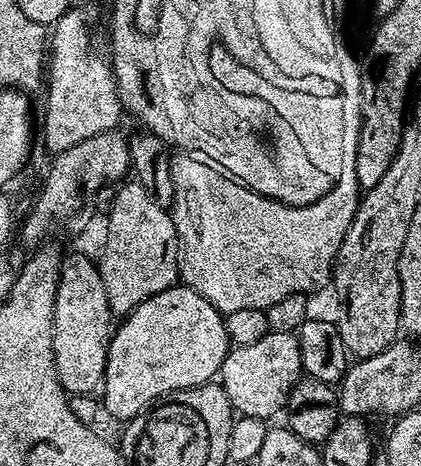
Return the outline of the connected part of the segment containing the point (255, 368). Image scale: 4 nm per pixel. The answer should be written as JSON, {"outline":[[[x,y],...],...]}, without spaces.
{"outline":[[[269,331],[266,338],[250,346],[235,346],[222,362],[218,383],[226,390],[226,398],[241,416],[253,416],[267,421],[275,412],[284,412],[292,388],[302,378],[302,354],[296,341],[296,332]]]}

